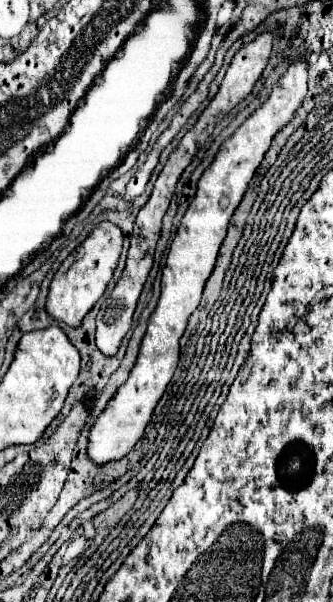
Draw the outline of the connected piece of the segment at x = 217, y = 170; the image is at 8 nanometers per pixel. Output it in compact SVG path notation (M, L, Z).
M293 64L285 72L285 76L273 86L269 100L259 110L255 110L229 140L223 142L213 164L203 172L197 184L197 194L181 220L175 240L171 242L161 278L161 298L157 302L157 310L149 318L149 326L141 342L137 362L127 382L117 390L115 398L107 404L107 410L101 412L89 432L87 454L95 464L121 460L143 436L145 426L149 424L151 414L177 368L179 340L187 328L189 316L199 306L203 286L215 268L215 258L227 236L229 220L235 208L239 206L243 194L247 192L249 182L255 176L259 164L263 162L271 140L295 118L305 96L307 64Z

